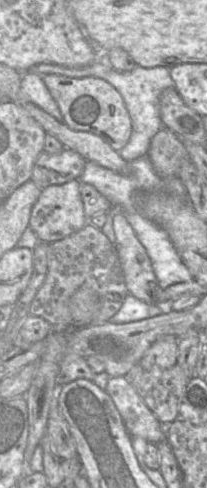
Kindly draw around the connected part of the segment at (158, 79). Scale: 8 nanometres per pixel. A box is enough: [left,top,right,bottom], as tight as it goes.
[29,45,174,162]

